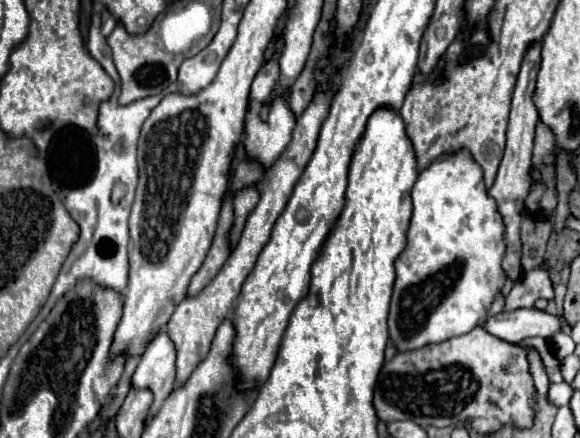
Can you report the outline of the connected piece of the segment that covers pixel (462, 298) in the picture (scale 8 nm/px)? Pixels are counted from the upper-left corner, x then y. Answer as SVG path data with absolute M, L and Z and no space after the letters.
M468 149L442 155L424 167L412 187L412 201L414 215L408 229L408 245L394 261L396 281L388 317L390 337L398 351L418 349L422 343L440 343L470 333L486 319L492 301L500 295L506 283L506 271L502 269L502 257L506 253L504 221L496 201L488 195L482 167L474 161Z

